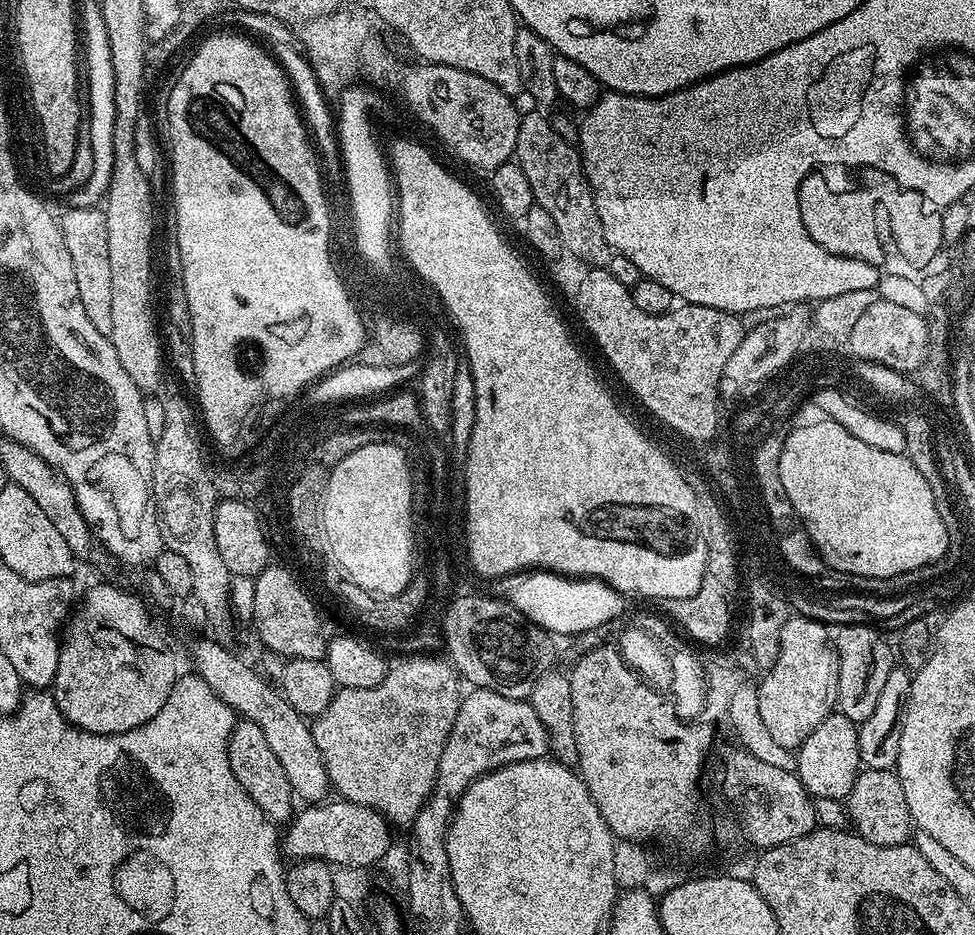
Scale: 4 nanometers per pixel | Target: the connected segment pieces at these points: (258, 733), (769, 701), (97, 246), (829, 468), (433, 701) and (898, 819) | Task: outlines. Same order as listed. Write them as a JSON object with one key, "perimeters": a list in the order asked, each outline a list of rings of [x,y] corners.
{"perimeters":[[[[243,718],[237,719],[228,739],[228,757],[230,770],[234,770],[234,778],[238,778],[238,782],[244,787],[244,792],[250,794],[258,810],[262,810],[262,814],[266,814],[268,820],[287,822],[292,819],[294,793],[286,778],[286,770],[282,770],[282,762],[274,758],[274,750],[270,750],[266,738],[262,738],[262,730],[258,730],[254,722]]],[[[797,620],[793,621],[792,624],[789,624],[787,632],[784,632],[784,647],[783,654],[780,654],[774,666],[770,669],[767,669],[763,673],[764,681],[759,681],[758,684],[758,705],[759,713],[762,716],[763,725],[770,730],[771,737],[774,738],[779,745],[788,747],[790,749],[796,750],[799,749],[802,742],[806,742],[806,738],[810,738],[810,734],[814,734],[814,729],[818,726],[822,726],[822,722],[826,717],[832,715],[834,709],[837,707],[836,699],[838,698],[838,650],[836,649],[836,641],[834,635],[829,631],[824,631],[824,628],[821,628],[818,624],[809,624],[809,621]]],[[[99,207],[71,208],[59,217],[70,262],[74,262],[74,282],[78,282],[78,298],[90,317],[90,322],[105,334],[110,330],[110,246],[106,238],[106,218]]],[[[813,419],[802,431],[796,432],[792,440],[788,440],[780,472],[784,472],[787,497],[820,559],[832,572],[870,578],[890,578],[894,574],[943,561],[950,552],[948,532],[939,513],[938,496],[932,492],[933,481],[923,476],[907,455],[876,449],[850,434],[836,420],[819,419]]],[[[408,654],[389,667],[378,686],[340,688],[330,706],[310,724],[312,737],[328,772],[329,785],[335,791],[337,788],[343,799],[381,812],[393,825],[411,826],[431,796],[446,738],[450,738],[454,718],[458,718],[461,677],[447,659],[436,659],[440,658],[432,654]]],[[[864,768],[858,774],[850,794],[846,797],[847,819],[857,836],[878,846],[898,846],[909,843],[914,832],[910,806],[906,806],[906,790],[891,768]]]]}

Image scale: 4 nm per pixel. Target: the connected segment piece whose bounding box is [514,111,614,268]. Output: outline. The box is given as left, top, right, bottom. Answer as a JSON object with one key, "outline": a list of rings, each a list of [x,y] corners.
{"outline":[[[526,111],[521,115],[514,160],[520,165],[522,174],[526,174],[526,182],[530,182],[535,207],[544,208],[546,214],[554,218],[554,226],[558,226],[558,234],[564,243],[564,252],[577,256],[584,266],[607,268],[614,253],[604,237],[579,151],[566,142],[558,130],[554,130],[547,115]]]}

